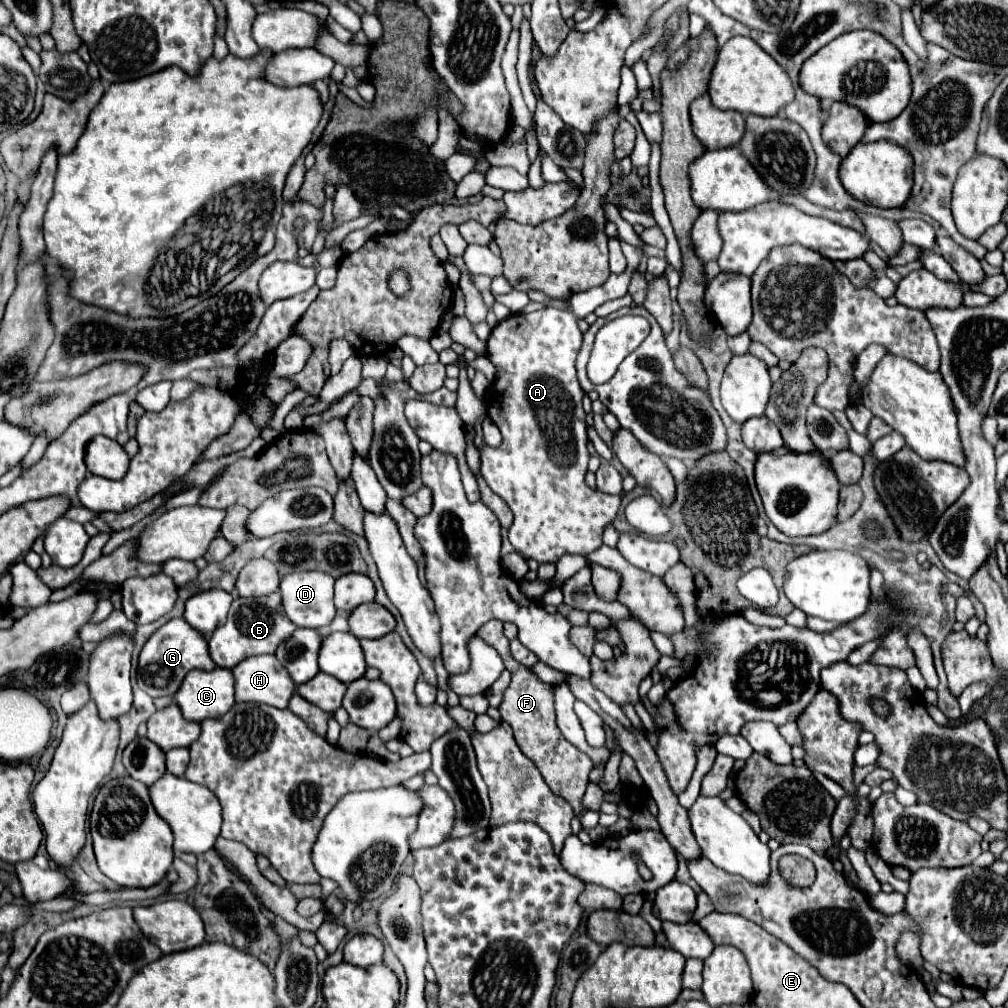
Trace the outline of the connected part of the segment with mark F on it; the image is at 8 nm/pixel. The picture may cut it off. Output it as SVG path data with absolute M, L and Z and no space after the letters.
M493 619L493 621L485 623L477 631L477 635L487 645L497 649L507 671L511 671L511 675L513 675L511 685L505 691L503 703L499 705L503 721L507 721L513 727L517 745L537 765L537 769L541 771L541 775L547 781L547 785L551 787L551 791L555 795L561 795L563 799L567 799L573 805L575 815L579 815L581 813L581 797L583 797L589 783L589 774L593 768L593 763L586 754L573 747L569 741L565 741L557 727L553 685L539 681L539 677L533 673L533 669L529 669L525 665L517 665L517 661L513 661L513 657L509 657L509 639L503 635L503 623L501 621Z

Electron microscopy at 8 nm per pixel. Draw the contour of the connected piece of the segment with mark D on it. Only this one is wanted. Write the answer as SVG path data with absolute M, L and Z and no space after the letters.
M301 571L301 573L285 575L281 579L281 585L279 585L279 591L281 591L281 597L283 597L285 615L297 627L319 629L319 627L329 625L333 621L333 617L335 617L333 583L335 583L335 579L329 577L327 573L321 573L321 571Z

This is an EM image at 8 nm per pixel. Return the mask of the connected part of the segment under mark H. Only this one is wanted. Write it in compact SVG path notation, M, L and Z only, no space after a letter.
M257 655L241 661L231 669L235 677L235 701L267 703L285 709L295 691L295 683L287 669L273 655Z

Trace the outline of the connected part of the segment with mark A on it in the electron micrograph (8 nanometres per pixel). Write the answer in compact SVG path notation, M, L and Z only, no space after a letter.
M621 241L623 255L627 257L627 269L623 273L611 273L609 279L593 287L585 293L579 293L571 303L571 311L559 311L559 309L539 309L529 315L513 313L509 319L501 321L487 341L487 357L489 361L501 371L499 379L493 383L489 391L493 391L485 405L487 415L493 419L493 423L499 427L503 441L499 447L479 447L481 455L481 475L485 477L487 485L505 499L509 509L513 511L513 525L511 525L511 545L517 553L521 553L525 559L535 559L537 563L551 561L557 563L559 557L565 553L593 553L601 545L601 533L605 525L609 525L615 519L615 513L619 509L621 497L611 497L599 491L593 491L585 485L585 473L589 463L589 451L587 451L587 423L585 423L585 411L581 407L583 389L579 387L577 373L575 373L575 359L581 349L581 331L577 327L577 317L585 317L597 309L609 299L623 297L627 293L629 281L639 269L641 263L641 249L631 247Z

